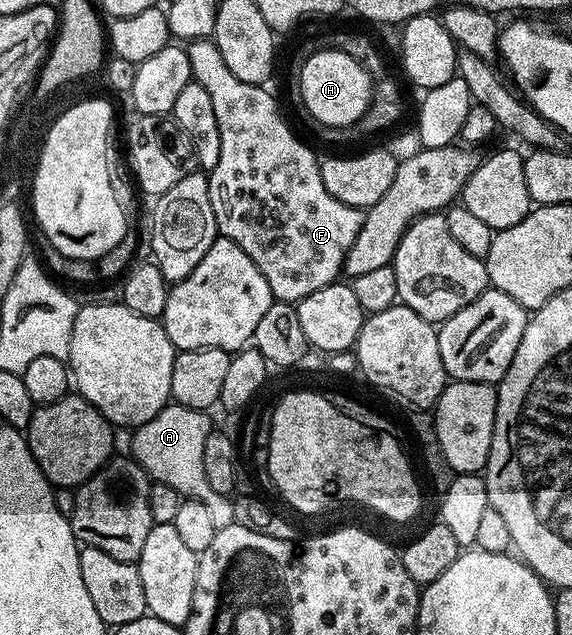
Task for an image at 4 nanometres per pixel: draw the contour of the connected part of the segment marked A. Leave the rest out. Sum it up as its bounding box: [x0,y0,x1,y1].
[131,403,233,530]

